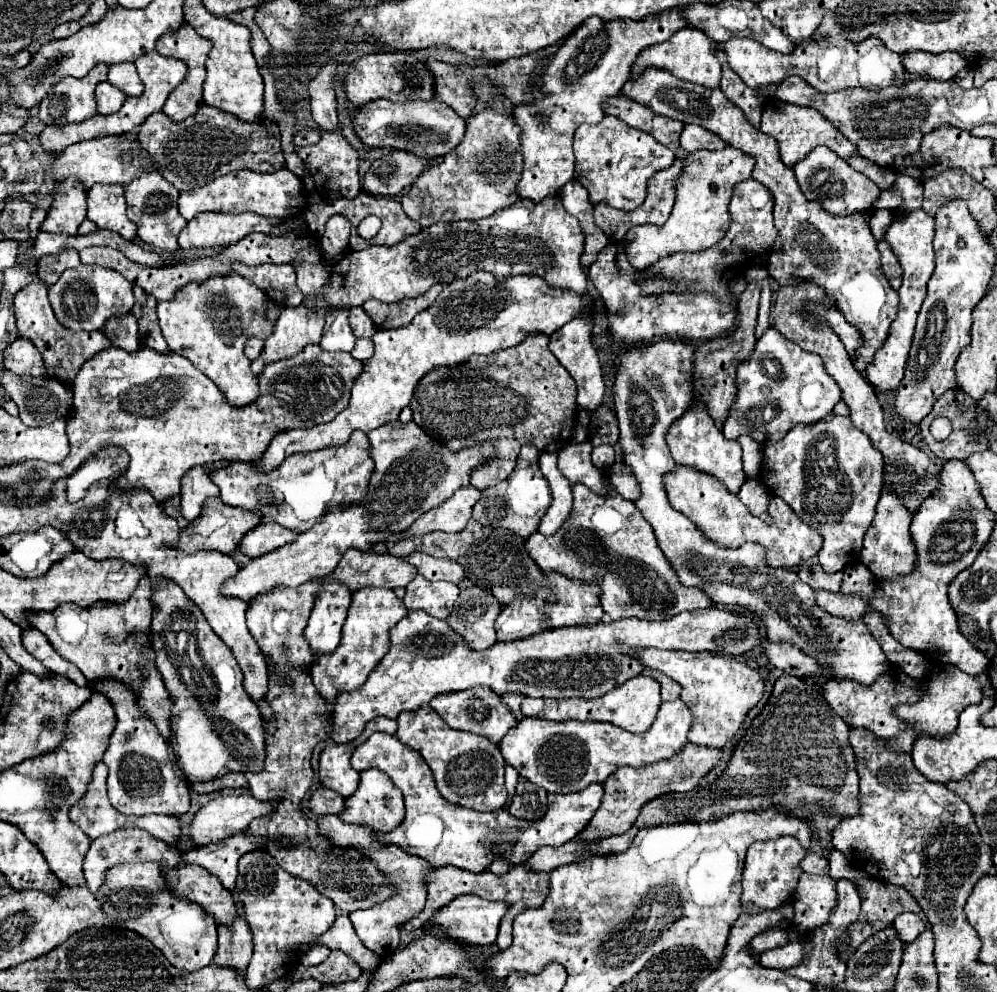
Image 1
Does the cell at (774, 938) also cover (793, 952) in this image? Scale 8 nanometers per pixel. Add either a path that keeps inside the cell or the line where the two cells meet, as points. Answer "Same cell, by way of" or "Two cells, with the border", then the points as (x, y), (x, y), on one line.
Two cells, with the border (756, 957), (758, 955), (761, 955), (763, 952), (766, 952), (767, 950), (772, 950), (773, 948), (780, 948), (792, 939)

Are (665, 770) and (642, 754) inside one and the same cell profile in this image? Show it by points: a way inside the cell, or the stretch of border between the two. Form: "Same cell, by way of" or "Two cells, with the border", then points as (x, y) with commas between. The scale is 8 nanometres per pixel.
Two cells, with the border (603, 785), (605, 780), (619, 768), (643, 768), (643, 766), (648, 766), (661, 760), (668, 760), (675, 756), (675, 754), (679, 754), (690, 743)

